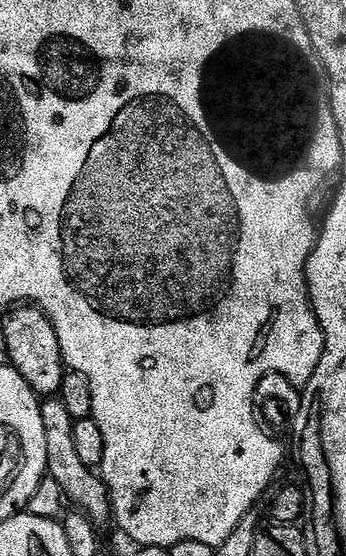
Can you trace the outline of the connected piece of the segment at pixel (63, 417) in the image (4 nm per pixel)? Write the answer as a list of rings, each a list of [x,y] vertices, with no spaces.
[[[45,399],[41,401],[43,411],[43,428],[47,434],[47,463],[49,464],[48,476],[53,477],[63,487],[66,498],[73,501],[78,510],[97,527],[103,526],[111,517],[111,506],[109,504],[109,492],[104,482],[94,470],[87,468],[79,460],[75,452],[75,441],[73,435],[73,423],[71,415],[67,415],[67,407],[63,407],[60,399]]]

